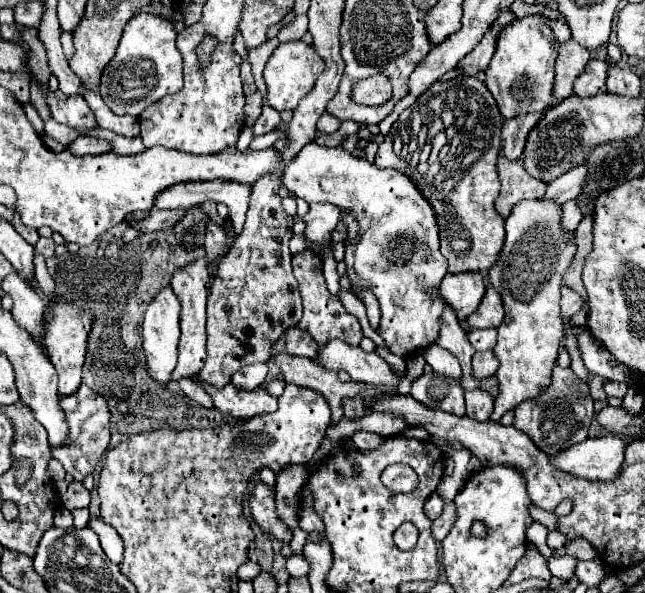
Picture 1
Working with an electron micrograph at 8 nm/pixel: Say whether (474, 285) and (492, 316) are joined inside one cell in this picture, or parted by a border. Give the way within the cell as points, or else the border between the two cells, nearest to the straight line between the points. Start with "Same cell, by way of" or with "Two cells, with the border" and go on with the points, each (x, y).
Two cells, with the border (465, 321), (480, 306), (480, 303), (482, 302), (482, 297), (484, 297), (486, 292), (487, 282)

